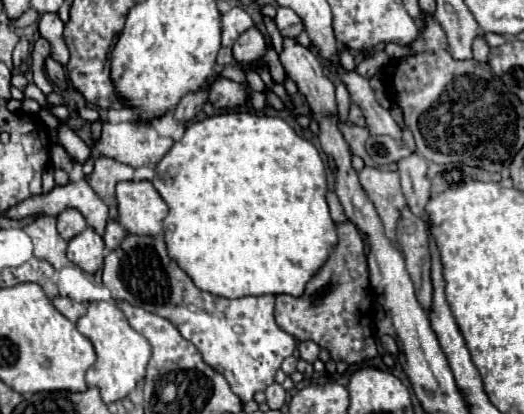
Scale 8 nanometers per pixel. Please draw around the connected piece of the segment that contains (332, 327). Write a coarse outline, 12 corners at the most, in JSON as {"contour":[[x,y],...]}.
{"contour":[[363,240],[335,250],[303,296],[277,296],[275,322],[335,362],[377,356]]}

